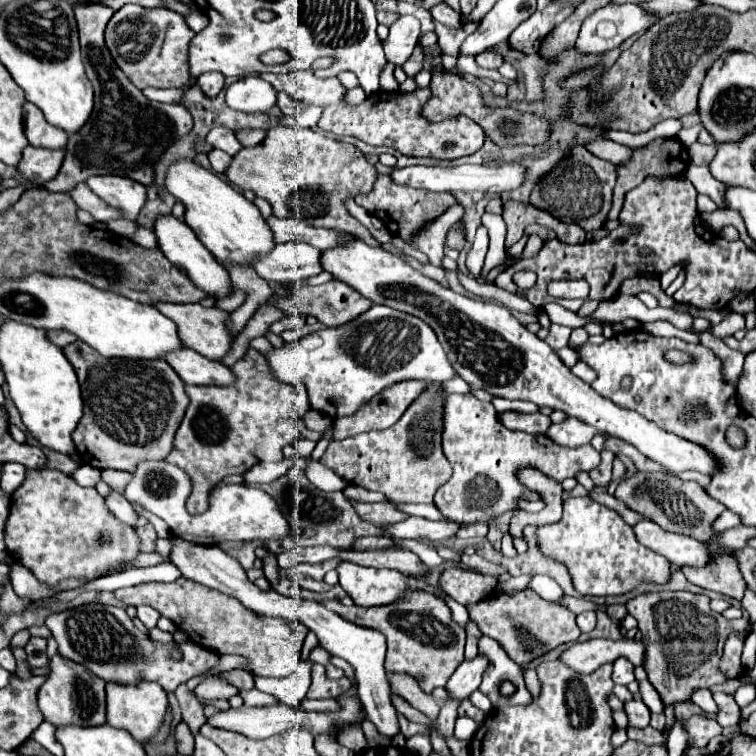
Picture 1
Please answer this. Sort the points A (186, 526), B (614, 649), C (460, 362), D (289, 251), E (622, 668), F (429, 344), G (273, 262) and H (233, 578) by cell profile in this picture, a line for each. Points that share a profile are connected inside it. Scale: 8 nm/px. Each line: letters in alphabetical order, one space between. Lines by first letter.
A
B
C
D G
E
F
H

